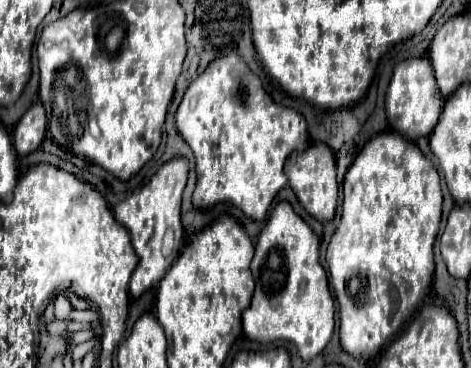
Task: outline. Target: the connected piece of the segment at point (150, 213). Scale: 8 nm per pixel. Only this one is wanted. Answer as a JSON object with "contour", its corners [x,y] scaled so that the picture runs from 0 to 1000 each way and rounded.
{"contour":[[[369,427],[365,438],[357,438],[352,448],[344,448],[335,459],[335,470],[301,508],[301,519],[285,524],[280,535],[263,541],[259,552],[251,552],[238,568],[246,601],[259,606],[268,617],[268,628],[276,633],[280,671],[293,693],[293,720],[276,758],[276,796],[285,813],[293,813],[306,791],[323,785],[327,774],[335,774],[344,764],[344,753],[352,747],[357,726],[365,720],[365,704],[374,698],[374,688],[365,698],[344,693],[344,649],[348,649],[357,617],[369,622],[369,633],[374,633],[374,682],[386,666],[391,622],[386,622],[386,601],[382,601],[382,546],[386,546],[386,519],[391,519],[395,486],[399,486],[399,438],[386,427]]]}

